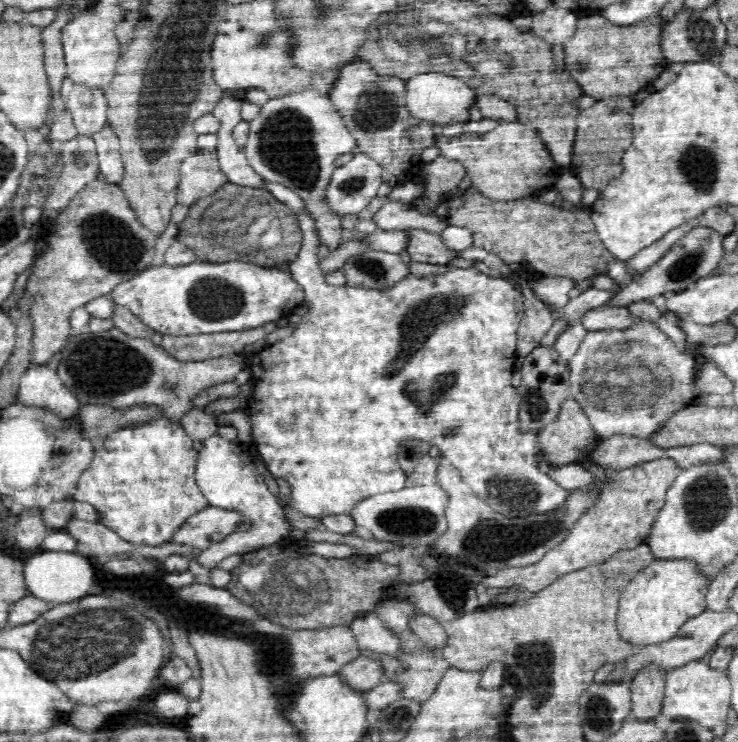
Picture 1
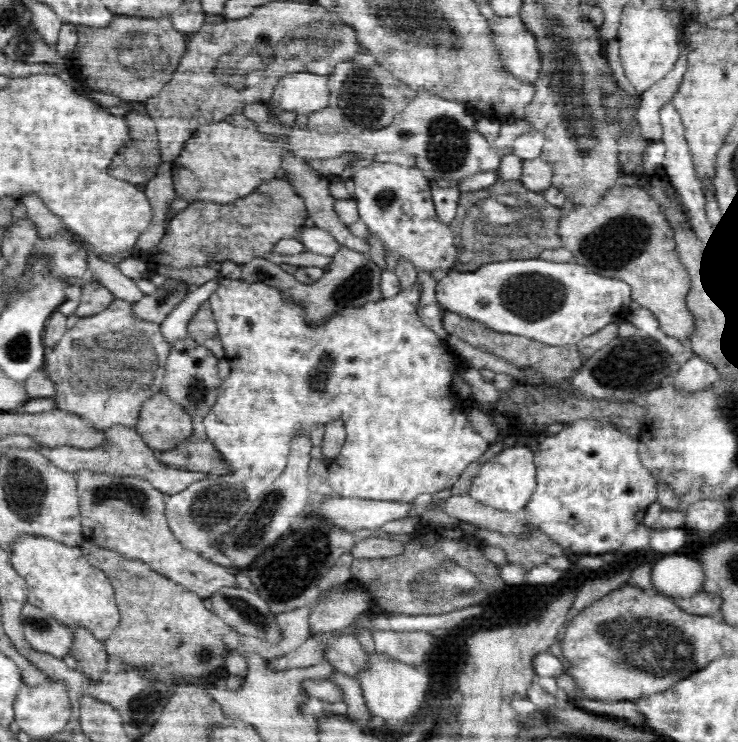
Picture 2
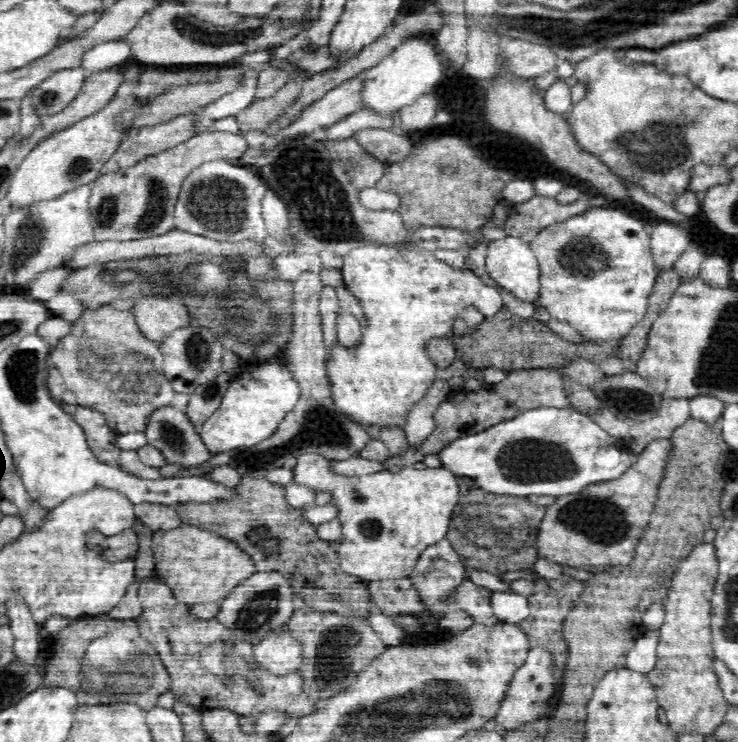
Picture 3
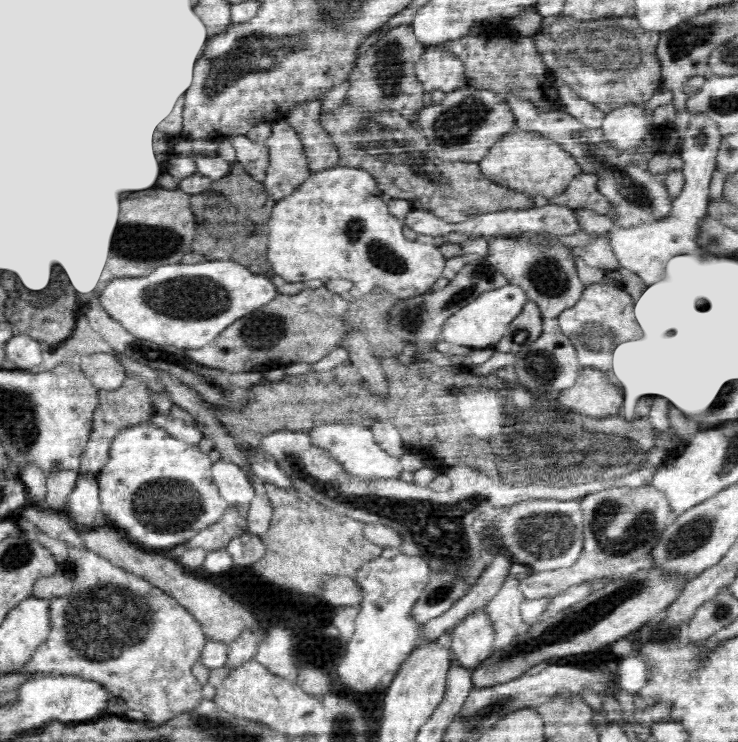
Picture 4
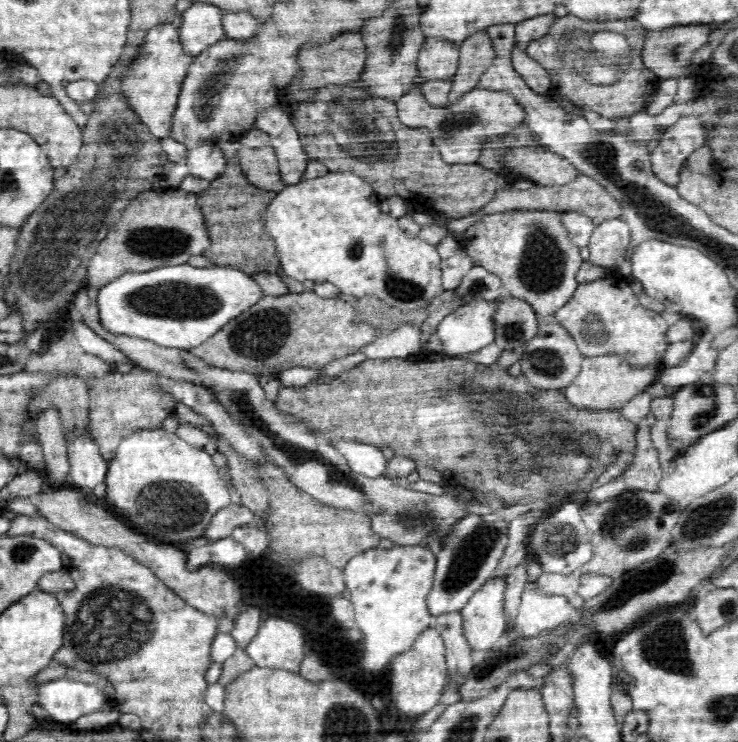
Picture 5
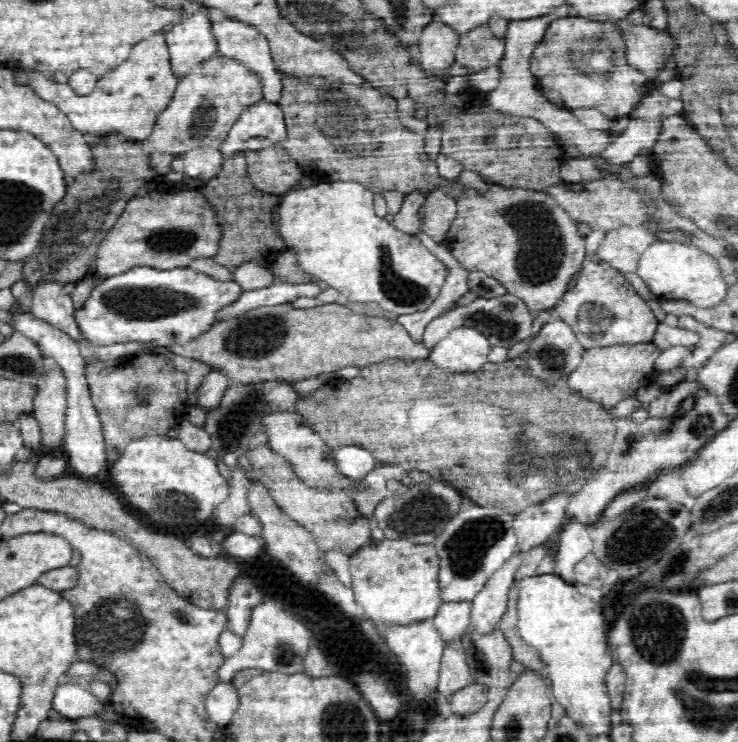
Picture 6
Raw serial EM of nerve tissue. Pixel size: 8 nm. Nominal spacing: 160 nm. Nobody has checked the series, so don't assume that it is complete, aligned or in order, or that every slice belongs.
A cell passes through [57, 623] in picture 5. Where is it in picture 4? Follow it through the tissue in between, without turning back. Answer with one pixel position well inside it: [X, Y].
[27, 626]

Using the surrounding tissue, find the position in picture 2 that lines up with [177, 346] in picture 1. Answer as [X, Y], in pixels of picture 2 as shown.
[560, 346]

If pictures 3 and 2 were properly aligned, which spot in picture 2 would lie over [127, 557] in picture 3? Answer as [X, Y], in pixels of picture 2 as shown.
[142, 166]

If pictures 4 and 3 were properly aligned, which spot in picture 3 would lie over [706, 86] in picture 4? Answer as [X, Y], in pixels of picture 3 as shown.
[10, 628]

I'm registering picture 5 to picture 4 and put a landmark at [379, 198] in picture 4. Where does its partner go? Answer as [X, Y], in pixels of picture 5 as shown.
[379, 198]

